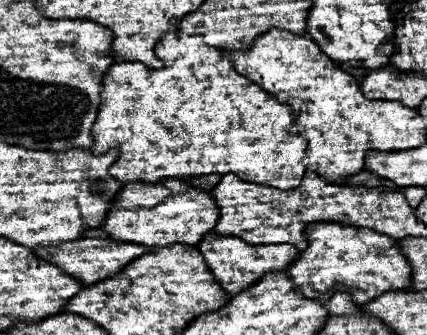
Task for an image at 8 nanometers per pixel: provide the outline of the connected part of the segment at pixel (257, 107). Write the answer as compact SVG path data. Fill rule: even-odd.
M174 32L164 36L158 46L156 46L156 56L164 62L162 70L150 70L146 66L136 66L136 62L116 62L114 66L110 66L110 70L104 76L104 90L100 96L100 108L98 108L98 116L96 122L92 126L92 154L104 154L110 148L118 148L120 156L118 160L110 166L110 176L116 176L122 184L126 182L158 182L164 178L184 178L184 176L202 176L202 174L228 174L234 172L236 176L240 176L246 182L256 182L256 184L266 184L278 190L290 190L296 188L306 172L304 164L302 164L302 156L304 156L304 148L306 148L306 140L300 138L296 132L290 130L292 126L292 110L284 104L278 102L278 98L270 96L268 92L264 92L260 86L256 86L254 82L250 82L246 76L240 76L228 60L222 58L222 52L218 48L212 48L208 44L202 42L202 36L188 36L182 32Z

